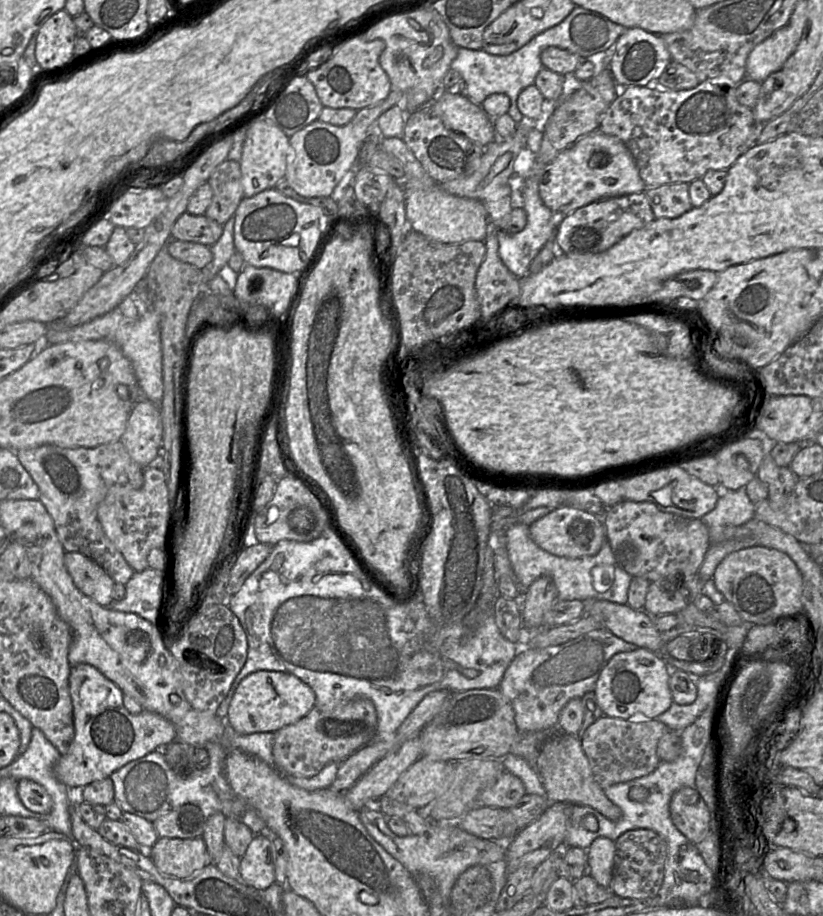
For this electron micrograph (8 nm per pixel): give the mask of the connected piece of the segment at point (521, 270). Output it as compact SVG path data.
M538 175L530 176L523 182L522 208L527 214L527 224L525 228L518 233L507 233L503 230L498 230L497 233L499 256L503 264L518 278L527 276L533 259L554 234L556 237L556 231L565 217L563 214L553 213L544 205L539 195L538 184Z

